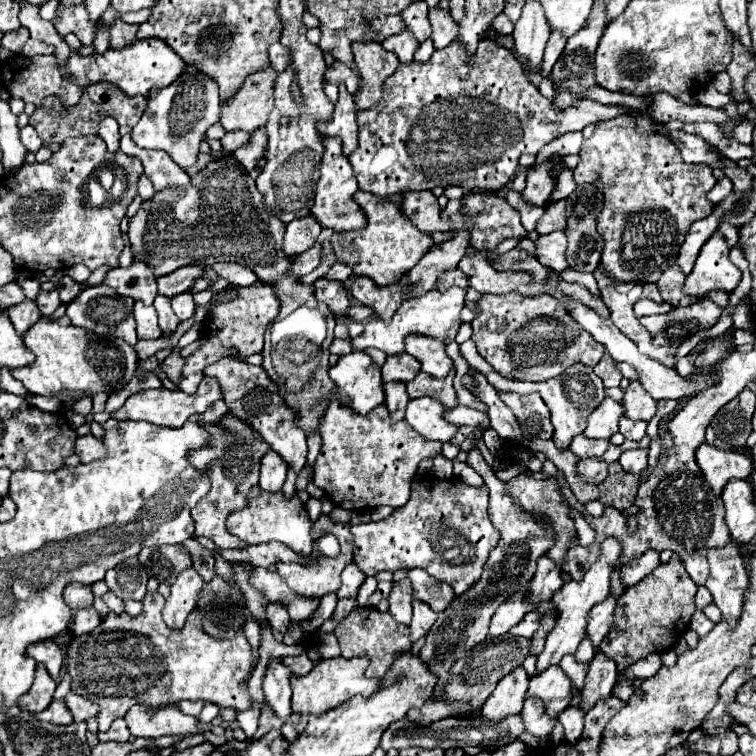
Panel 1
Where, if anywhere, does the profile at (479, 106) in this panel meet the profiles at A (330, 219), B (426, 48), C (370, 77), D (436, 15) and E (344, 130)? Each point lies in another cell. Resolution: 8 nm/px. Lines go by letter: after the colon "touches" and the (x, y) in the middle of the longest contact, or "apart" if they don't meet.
A: touches (353, 173)
B: touches (425, 61)
C: touches (382, 91)
D: touches (447, 45)
E: touches (357, 134)

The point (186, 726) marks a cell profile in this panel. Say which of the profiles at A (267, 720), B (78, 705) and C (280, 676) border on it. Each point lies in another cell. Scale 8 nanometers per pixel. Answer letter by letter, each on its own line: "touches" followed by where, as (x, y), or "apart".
A: apart
B: apart
C: apart

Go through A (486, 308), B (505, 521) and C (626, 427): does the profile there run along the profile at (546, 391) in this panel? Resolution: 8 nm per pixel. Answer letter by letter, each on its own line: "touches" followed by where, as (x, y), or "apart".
A: touches (522, 380)
B: apart
C: apart

